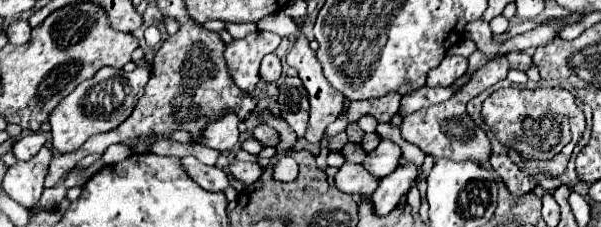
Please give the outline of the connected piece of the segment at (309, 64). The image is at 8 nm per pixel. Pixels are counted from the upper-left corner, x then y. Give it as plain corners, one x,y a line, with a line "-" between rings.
301,33
297,35
297,41
295,41
295,45
289,49
289,53
287,53
285,59
287,59
287,65
289,65
289,67
295,67
295,69
299,71
299,77
301,77
301,81
303,81
307,93
309,93
311,111
309,111
309,127
307,127
305,139
307,139
309,143
319,143
325,127
327,127
329,123
333,123
333,121
341,115
341,111
343,111
343,95
337,93
337,91
329,85
329,81
323,77
321,65
319,65
317,57
315,57
315,51
311,51
309,41
307,41
305,35
301,35

